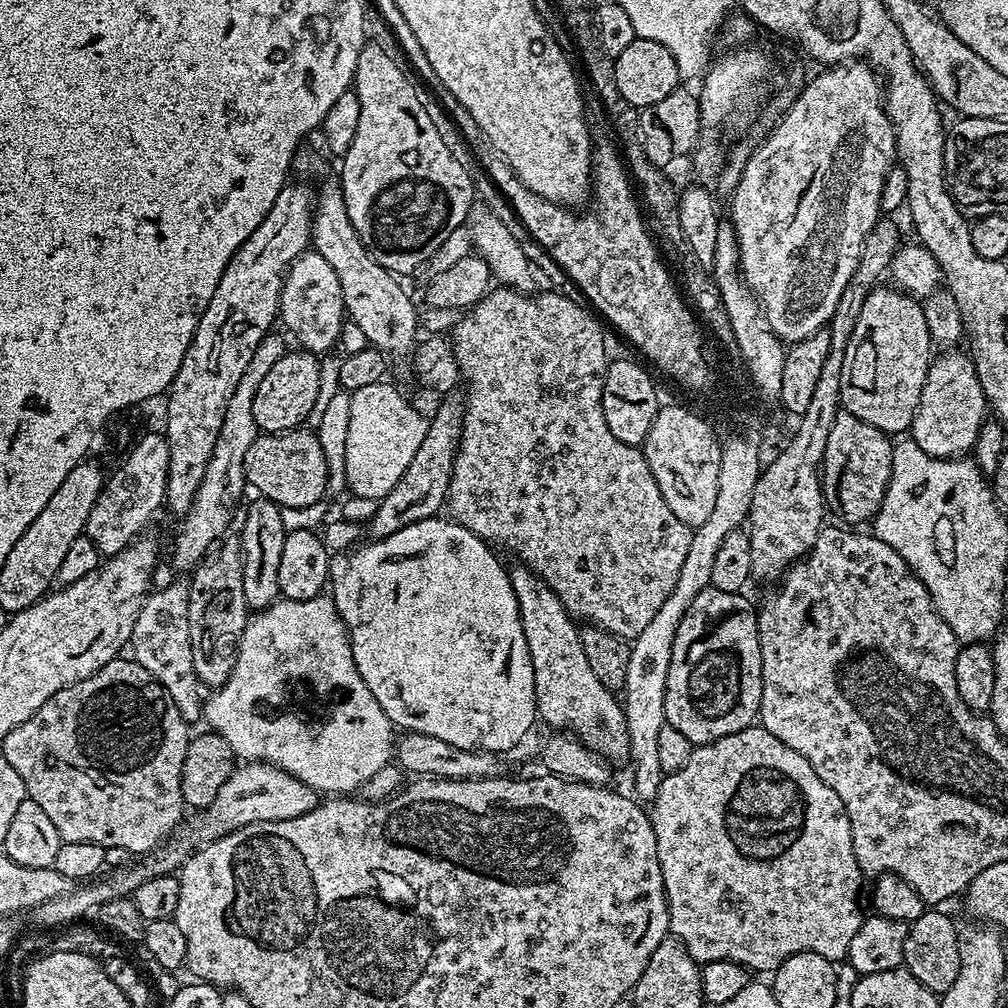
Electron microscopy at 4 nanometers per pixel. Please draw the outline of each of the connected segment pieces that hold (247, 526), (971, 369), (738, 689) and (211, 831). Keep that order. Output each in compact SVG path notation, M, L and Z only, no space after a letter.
M256 498L245 510L244 525L238 531L238 539L242 550L242 594L246 594L249 609L269 608L280 596L278 565L282 562L282 542L285 535L280 505L272 500Z
M960 350L941 351L944 353L941 356L939 353L928 367L922 398L910 429L911 443L926 450L926 454L941 458L960 458L971 453L990 412L971 355L967 351L956 351Z
M711 586L702 590L702 594L698 594L698 598L690 602L690 610L686 610L678 626L678 634L674 634L674 646L670 650L670 670L666 674L666 723L674 726L674 730L686 734L686 738L694 746L709 744L730 734L738 734L757 723L762 702L762 654L760 653L760 635L756 625L758 612L755 607L752 609L752 604L746 597L747 595L744 594L718 590Z
M244 762L233 767L230 778L222 782L222 790L218 790L214 802L210 802L210 806L203 809L197 815L200 817L189 826L188 840L192 846L200 846L247 824L298 818L298 814L306 814L314 810L317 803L316 789L306 786L306 782L294 778L281 768L274 767L273 764Z

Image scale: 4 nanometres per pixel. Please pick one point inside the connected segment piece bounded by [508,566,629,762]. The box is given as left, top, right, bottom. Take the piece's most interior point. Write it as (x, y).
(569, 697)

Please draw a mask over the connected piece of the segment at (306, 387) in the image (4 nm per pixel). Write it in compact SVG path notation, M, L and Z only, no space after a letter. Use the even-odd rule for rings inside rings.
M303 350L285 351L278 362L274 362L258 385L258 394L254 394L254 422L261 433L289 432L305 423L304 419L317 411L320 398L320 364L315 355Z

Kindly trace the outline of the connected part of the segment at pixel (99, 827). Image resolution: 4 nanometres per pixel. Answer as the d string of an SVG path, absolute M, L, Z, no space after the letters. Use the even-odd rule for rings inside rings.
M117 658L102 666L90 678L82 678L82 682L74 682L74 686L66 686L58 690L30 718L26 718L20 726L14 726L6 738L2 741L2 750L6 754L6 762L14 766L18 778L22 778L27 799L38 802L42 810L54 822L61 841L70 842L94 842L98 846L108 848L110 846L122 846L131 854L148 854L161 842L167 841L172 832L172 827L183 818L186 813L186 805L182 798L182 758L186 758L186 750L190 739L190 724L182 718L178 707L170 698L170 694L155 680L150 671L143 669L133 658Z

